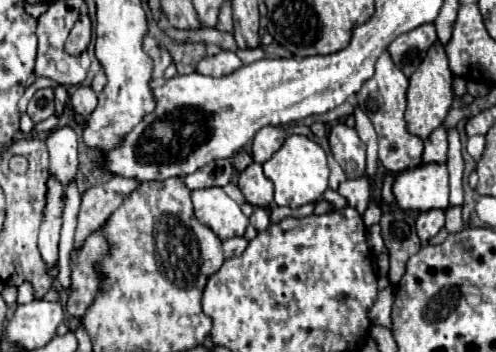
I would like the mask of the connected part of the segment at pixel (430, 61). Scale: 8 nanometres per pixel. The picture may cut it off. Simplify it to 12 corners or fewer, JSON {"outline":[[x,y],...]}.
{"outline":[[431,45],[409,79],[405,119],[427,139],[453,103],[445,47]]}

